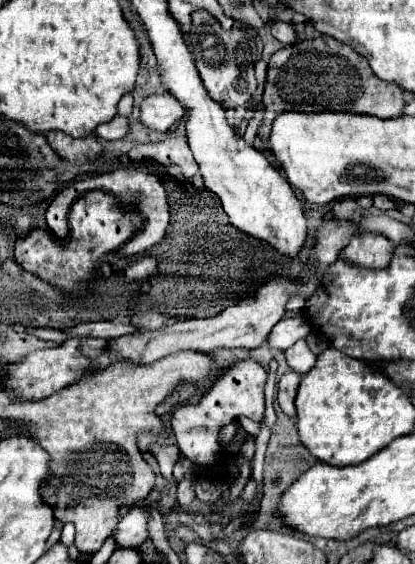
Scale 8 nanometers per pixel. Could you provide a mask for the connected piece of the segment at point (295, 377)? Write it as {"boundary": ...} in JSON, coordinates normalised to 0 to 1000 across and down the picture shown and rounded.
{"boundary":[[[694,658],[675,668],[670,676],[670,700],[665,700],[665,711],[670,718],[680,722],[680,729],[694,736],[694,739],[713,739],[713,722],[708,722],[708,707],[713,707],[713,690],[723,683],[723,672],[728,665],[713,661],[713,658]]]}

